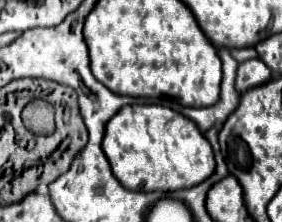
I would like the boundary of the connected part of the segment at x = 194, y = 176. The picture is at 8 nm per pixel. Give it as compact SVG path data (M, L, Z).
M127 105L105 127L101 143L113 175L131 191L177 191L203 183L215 169L209 141L197 125L163 105Z

